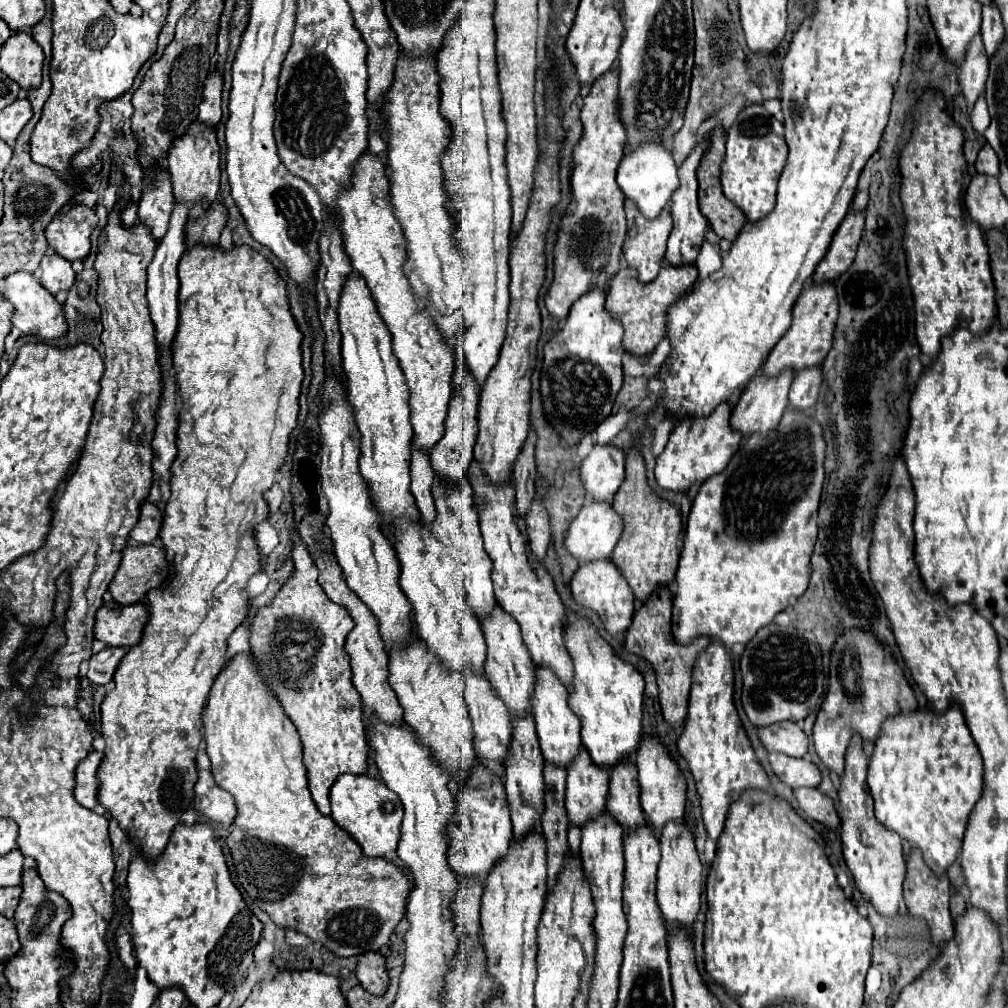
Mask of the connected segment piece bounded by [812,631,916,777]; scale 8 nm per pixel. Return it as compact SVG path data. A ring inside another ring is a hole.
M848 631L848 635L842 635L832 649L830 685L812 733L816 755L832 773L842 777L844 753L856 735L862 737L862 743L876 743L888 717L912 711L916 711L916 697L896 661L886 657L884 647L874 635Z

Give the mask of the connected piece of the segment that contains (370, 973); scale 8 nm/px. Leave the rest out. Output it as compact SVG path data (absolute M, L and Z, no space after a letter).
M378 951L364 953L358 961L356 977L366 991L382 995L388 989L388 971L384 965L384 957Z

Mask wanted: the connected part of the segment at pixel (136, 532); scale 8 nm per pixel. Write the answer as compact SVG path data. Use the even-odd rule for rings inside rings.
M144 503L140 511L140 521L132 529L130 537L136 539L138 543L152 543L162 527L162 511L154 503Z

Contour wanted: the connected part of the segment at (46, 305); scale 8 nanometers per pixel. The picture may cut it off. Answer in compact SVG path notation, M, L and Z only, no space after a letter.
M16 271L4 279L4 297L14 305L14 317L12 323L26 335L38 335L42 339L56 339L62 337L68 329L68 323L64 319L64 309L60 303L56 303L54 295L50 295L40 281L28 273L28 271Z

